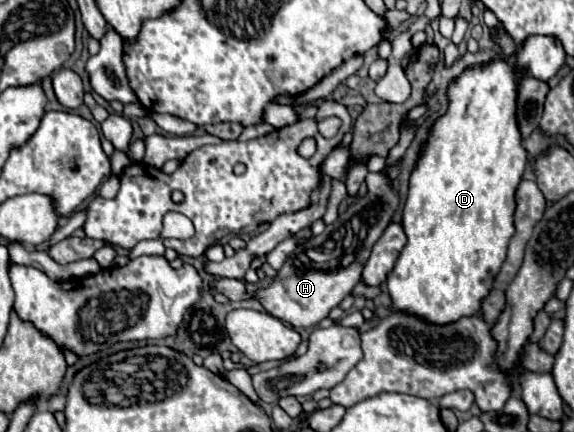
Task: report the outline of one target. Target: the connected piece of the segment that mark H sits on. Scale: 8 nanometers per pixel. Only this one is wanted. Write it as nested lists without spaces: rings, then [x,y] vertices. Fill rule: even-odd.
[[[369,173],[365,177],[365,183],[367,193],[359,197],[343,215],[339,215],[335,223],[327,225],[321,235],[297,247],[267,287],[257,287],[255,291],[247,291],[243,287],[241,295],[241,281],[227,277],[213,281],[211,287],[227,295],[231,301],[257,299],[267,313],[289,323],[295,329],[317,327],[319,321],[323,321],[329,315],[329,311],[337,307],[345,299],[345,295],[349,295],[353,287],[361,281],[361,271],[371,255],[371,247],[391,223],[393,213],[399,205],[397,191],[393,189],[391,181],[381,173]],[[311,249],[321,249],[325,255],[311,255]]]

